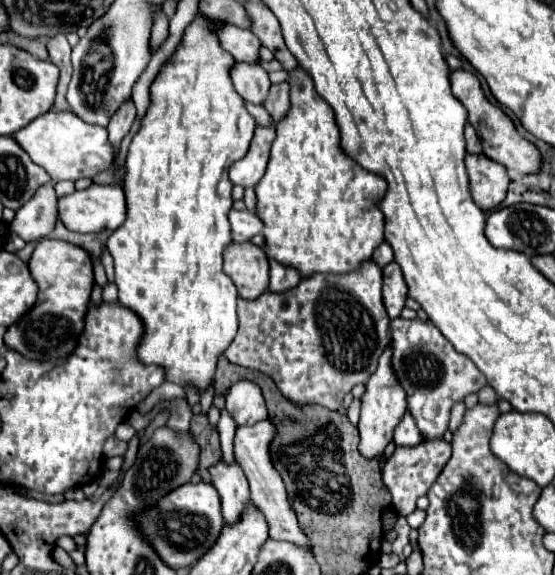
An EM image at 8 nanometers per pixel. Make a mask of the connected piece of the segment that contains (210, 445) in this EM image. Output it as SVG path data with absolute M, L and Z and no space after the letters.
M203 414L193 416L189 430L191 430L193 440L199 444L199 468L197 468L197 472L203 478L203 482L211 482L209 468L215 466L221 458L219 432L209 426L207 416L203 416Z

